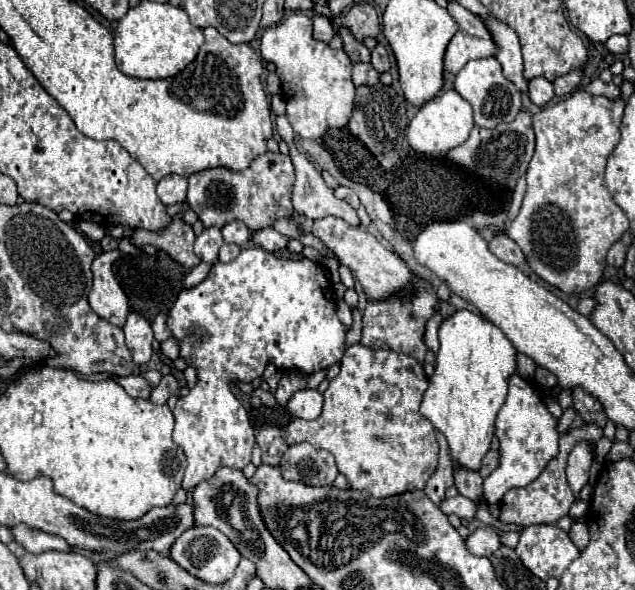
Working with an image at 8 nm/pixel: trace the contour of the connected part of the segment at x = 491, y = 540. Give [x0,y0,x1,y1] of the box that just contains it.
[465,528,499,556]

